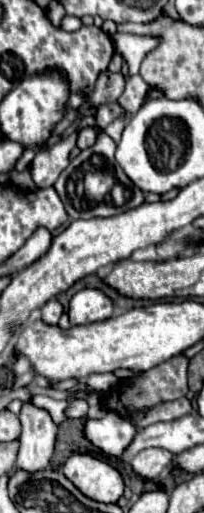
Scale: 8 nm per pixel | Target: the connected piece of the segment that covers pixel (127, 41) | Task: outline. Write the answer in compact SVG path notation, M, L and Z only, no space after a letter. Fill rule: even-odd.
M112 35L112 41L114 41L114 49L124 57L124 61L128 63L128 77L134 77L138 75L138 69L140 69L140 63L142 59L146 57L148 51L152 51L160 39L154 39L154 37L138 37L138 35Z

